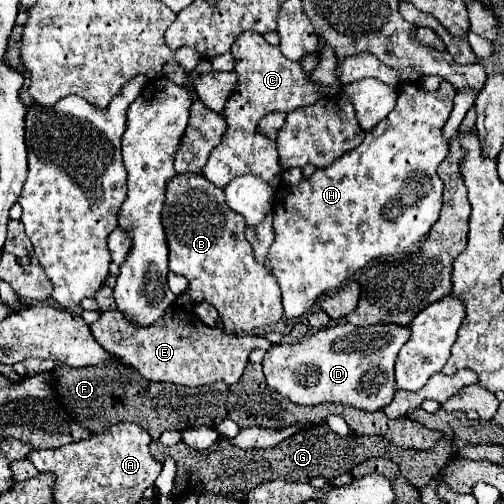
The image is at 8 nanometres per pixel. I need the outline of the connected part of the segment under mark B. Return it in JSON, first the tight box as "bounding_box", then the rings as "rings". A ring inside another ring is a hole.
{"bounding_box":[163,174,283,334],"rings":[[[175,174],[167,184],[163,226],[165,226],[167,242],[169,242],[169,270],[179,276],[185,276],[189,282],[187,288],[177,296],[179,304],[209,302],[211,306],[217,308],[223,330],[229,334],[251,332],[255,328],[275,324],[283,318],[281,290],[279,290],[277,278],[265,268],[265,264],[259,264],[255,260],[251,244],[245,238],[245,220],[243,220],[243,216],[239,216],[237,212],[227,208],[221,188],[215,188],[203,176]]]}

